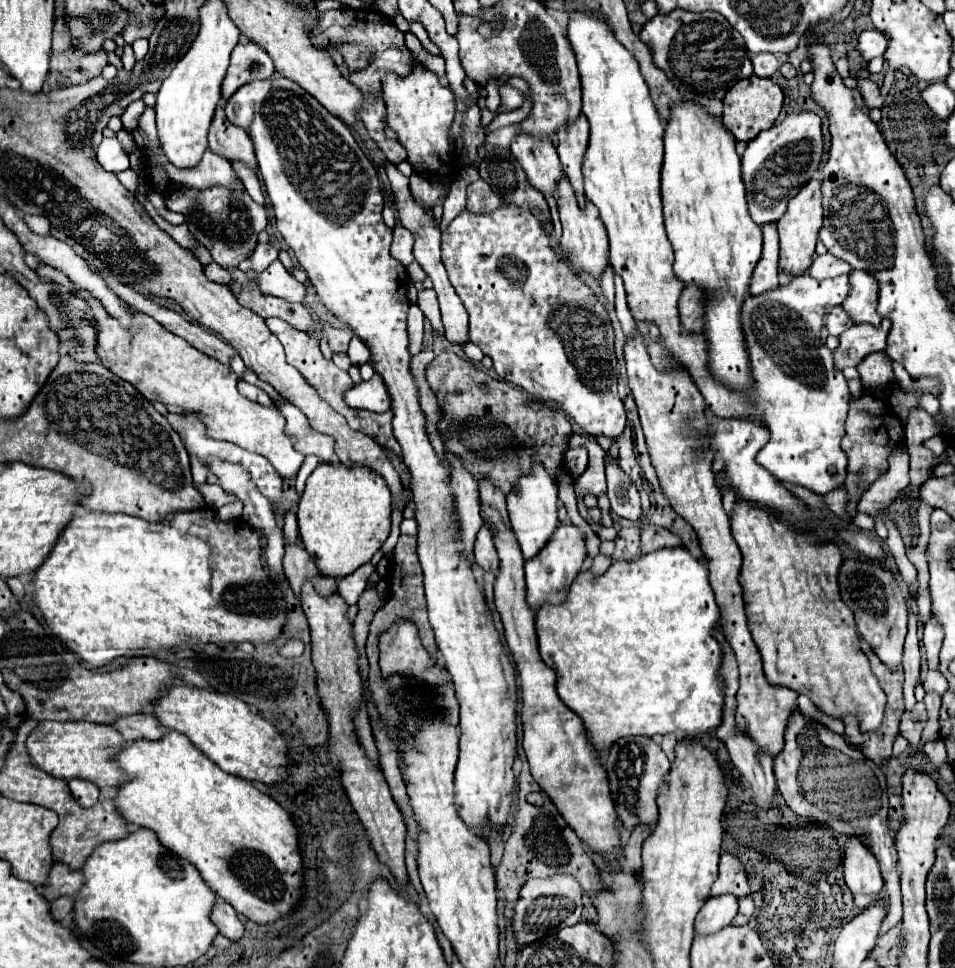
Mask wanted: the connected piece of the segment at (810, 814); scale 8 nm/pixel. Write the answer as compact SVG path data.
M793 709L789 729L785 731L785 747L775 757L773 771L785 803L797 815L823 823L833 831L845 833L849 837L861 837L871 845L873 855L879 861L889 897L889 915L881 927L881 933L887 933L901 921L903 911L899 877L895 871L897 849L887 825L889 799L883 771L873 761L863 761L863 753L849 747L841 735L833 733L819 721L805 717L799 709Z

